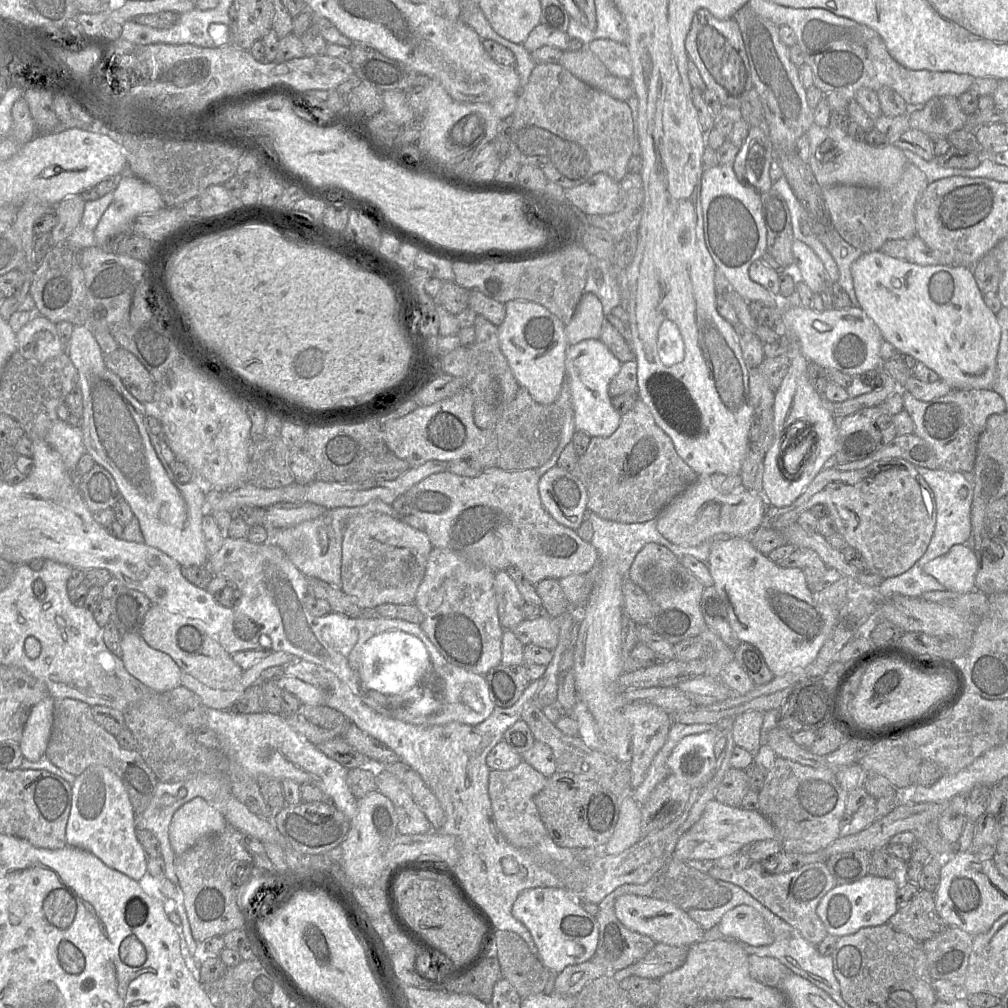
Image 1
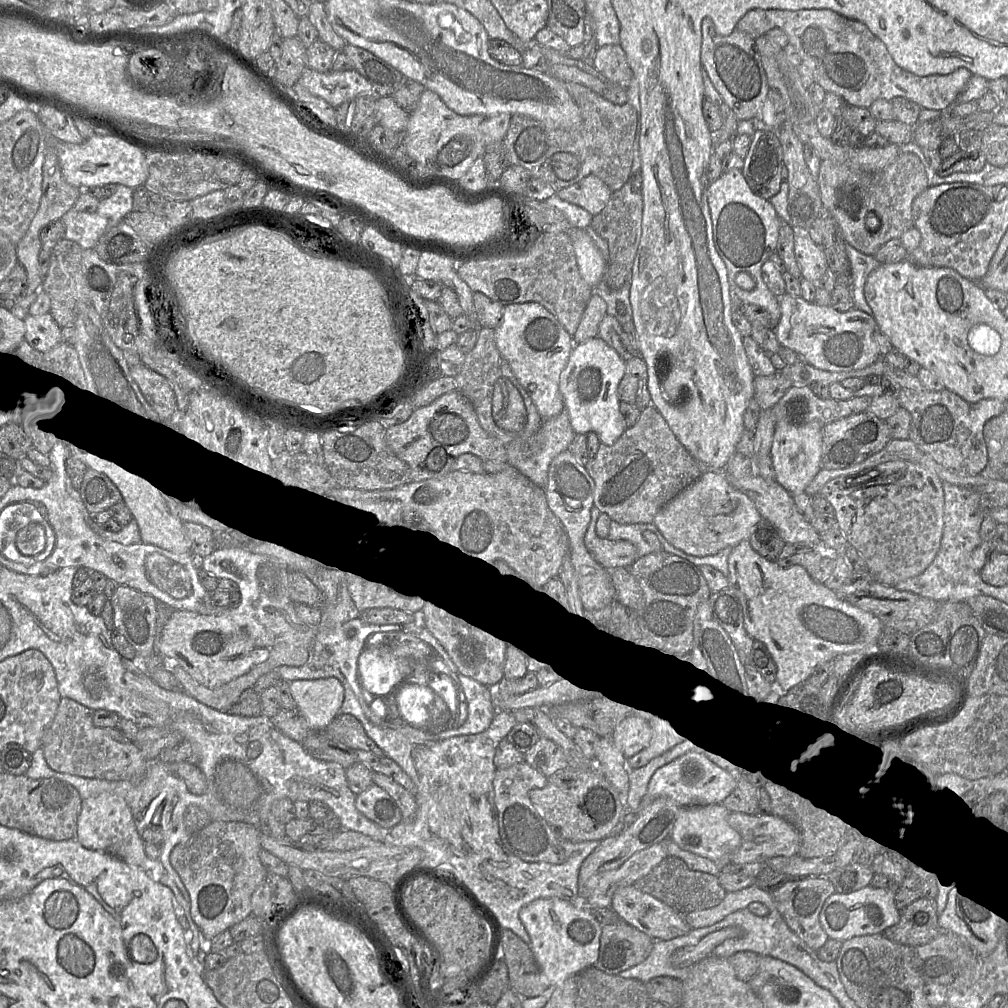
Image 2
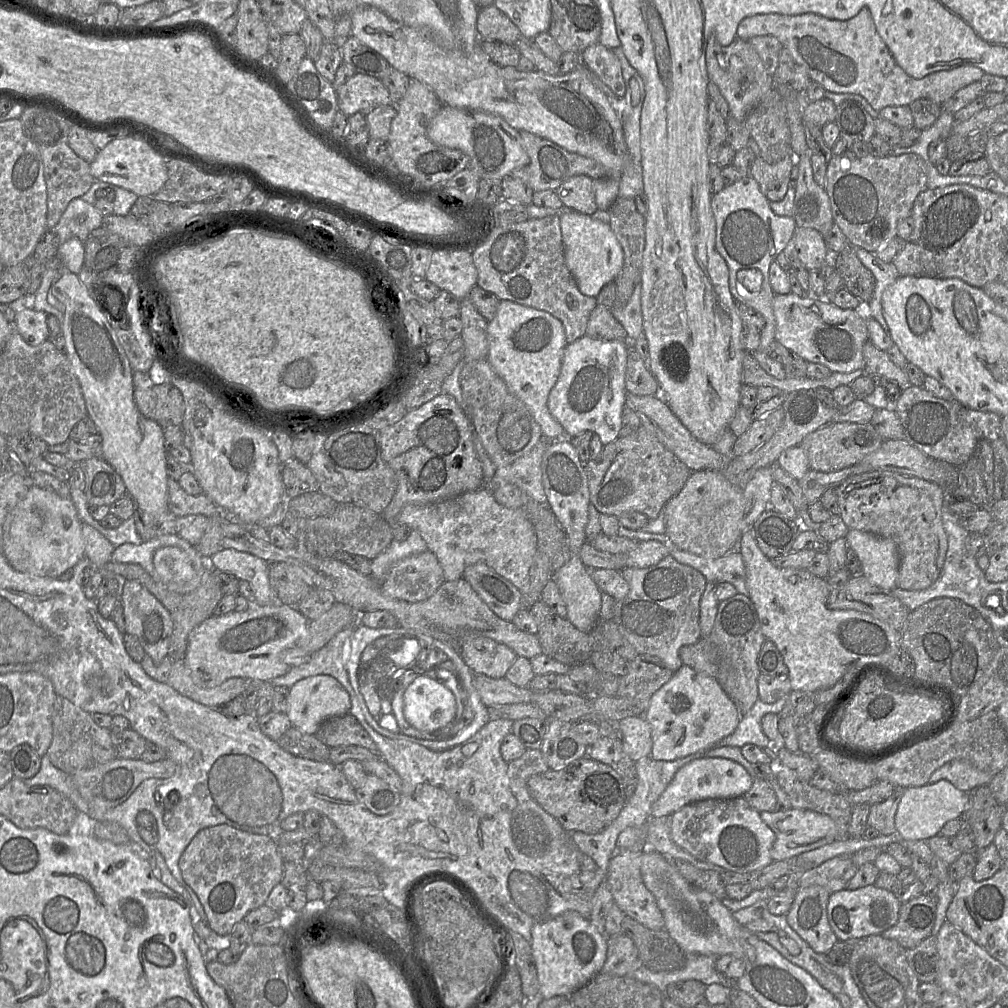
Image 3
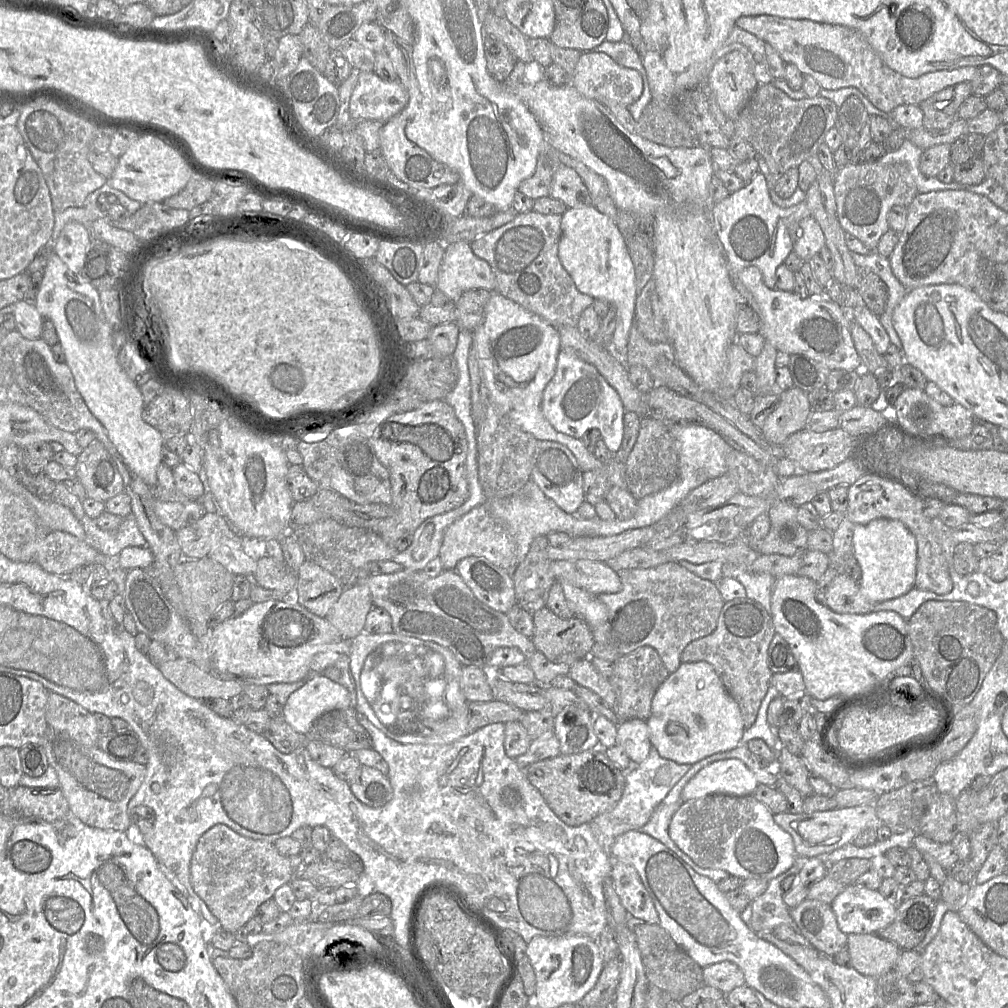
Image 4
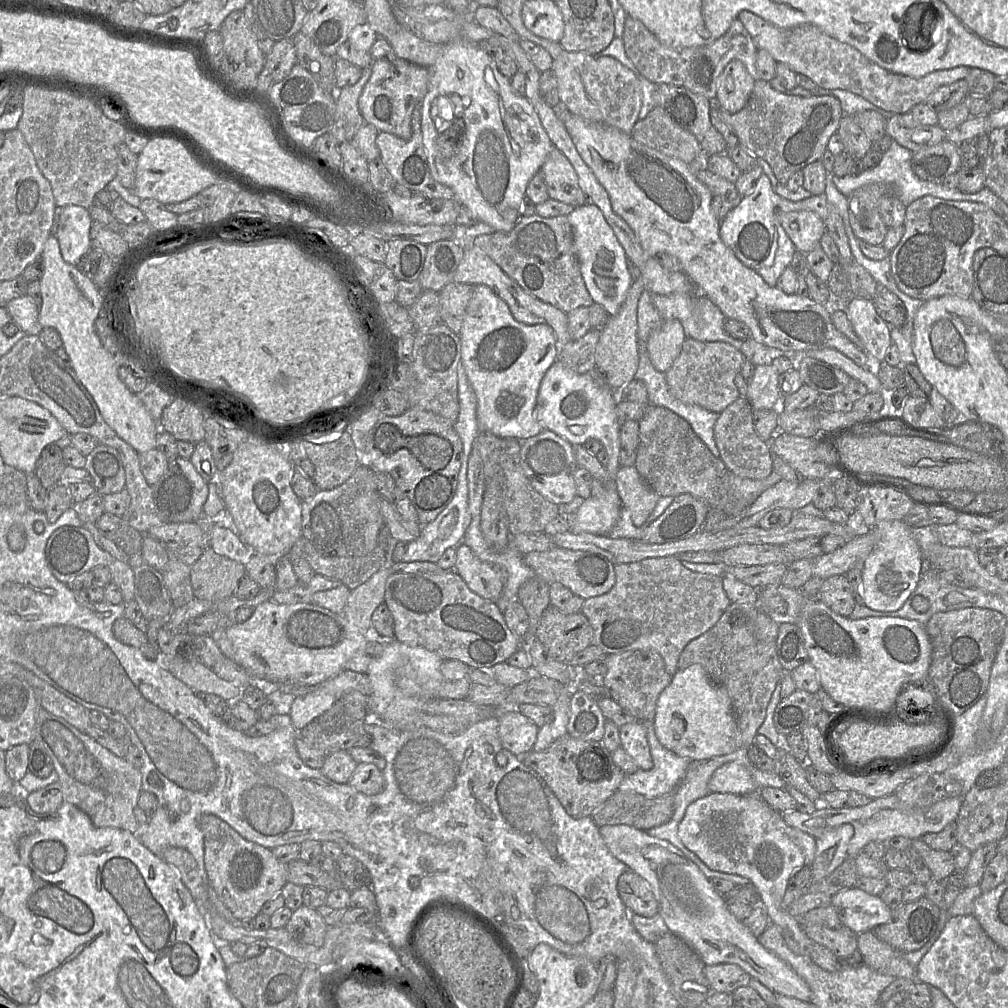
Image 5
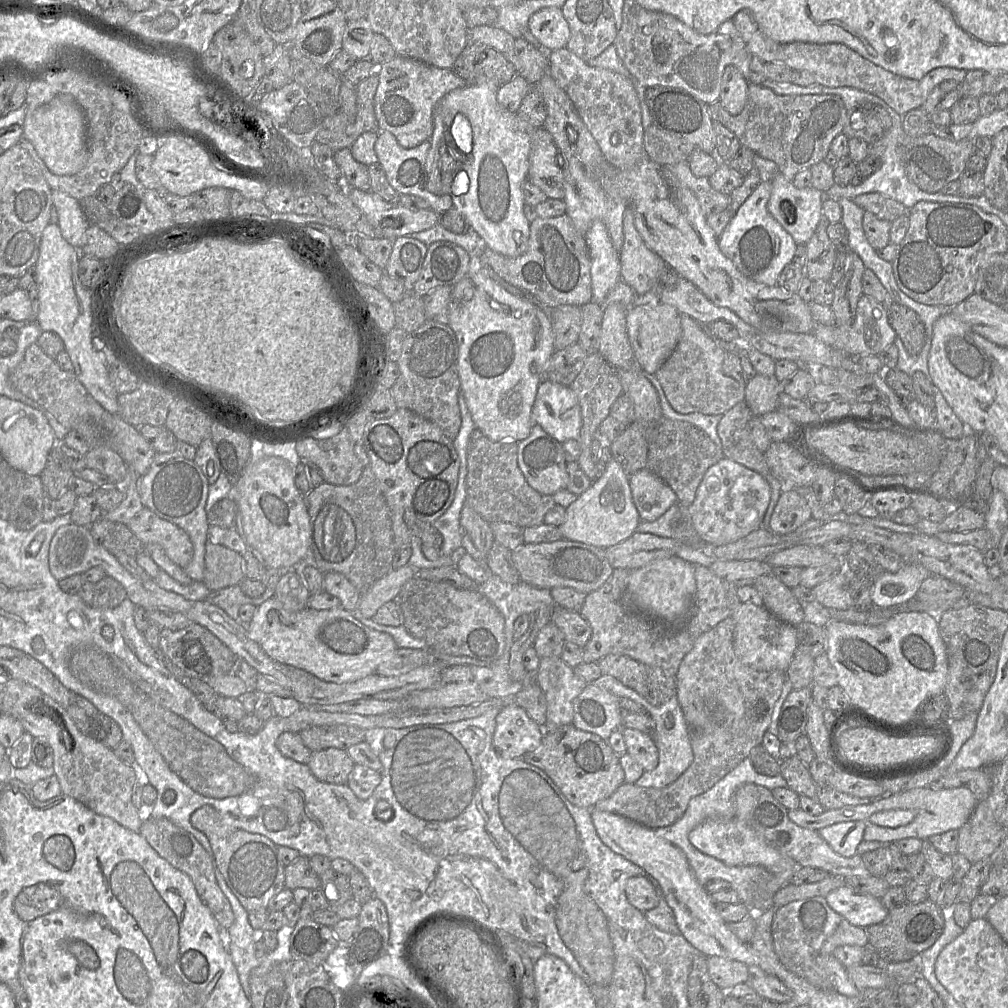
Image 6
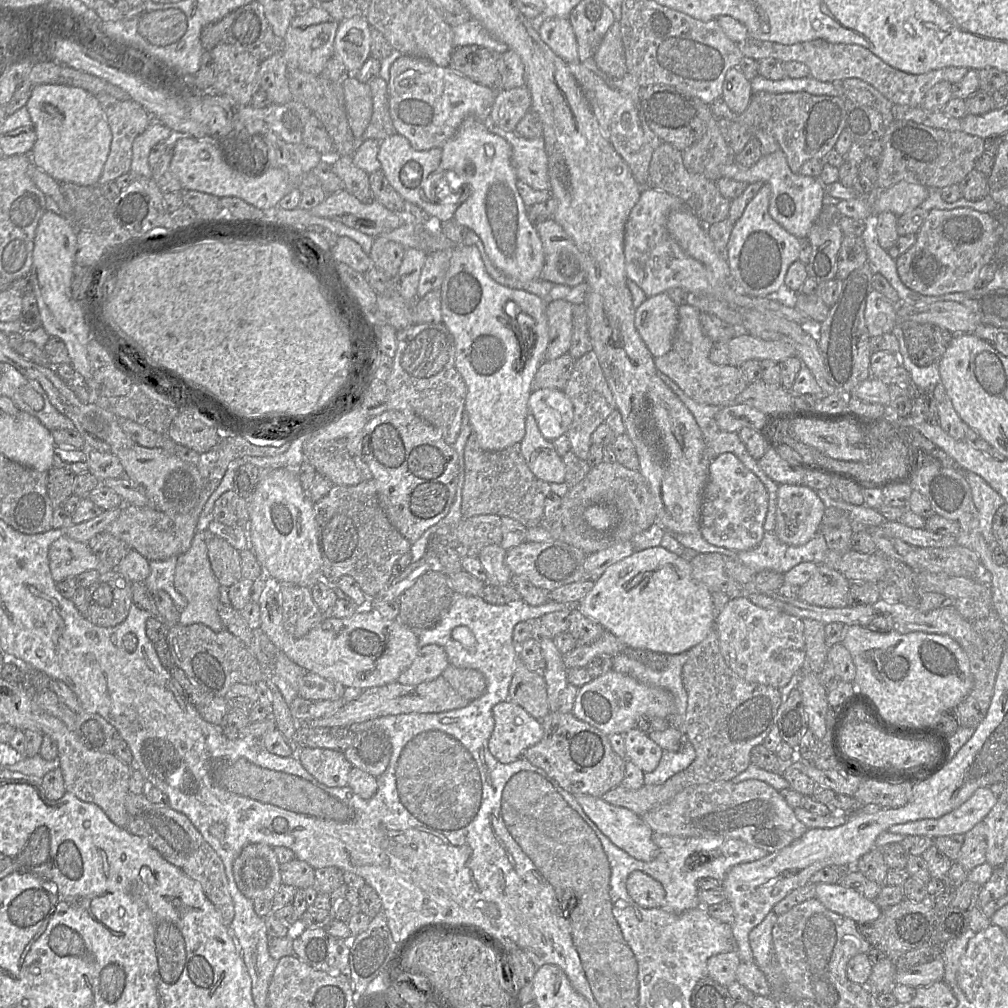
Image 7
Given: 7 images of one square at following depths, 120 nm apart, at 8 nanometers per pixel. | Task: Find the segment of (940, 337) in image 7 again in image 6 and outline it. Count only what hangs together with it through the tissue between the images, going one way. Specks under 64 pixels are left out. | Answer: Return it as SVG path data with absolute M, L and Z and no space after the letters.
M894 302L887 305L887 313L889 323L906 351L912 356L919 355L925 344L926 328L917 313Z

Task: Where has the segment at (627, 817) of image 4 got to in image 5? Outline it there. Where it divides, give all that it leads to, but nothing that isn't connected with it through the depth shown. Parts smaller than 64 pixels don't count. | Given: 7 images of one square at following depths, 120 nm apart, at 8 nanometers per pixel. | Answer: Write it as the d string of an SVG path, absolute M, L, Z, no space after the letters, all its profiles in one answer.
M653 722L642 723L647 731L653 768L638 769L633 774L625 775L618 790L633 791L647 798L656 798L676 789L692 760L665 748L656 736Z

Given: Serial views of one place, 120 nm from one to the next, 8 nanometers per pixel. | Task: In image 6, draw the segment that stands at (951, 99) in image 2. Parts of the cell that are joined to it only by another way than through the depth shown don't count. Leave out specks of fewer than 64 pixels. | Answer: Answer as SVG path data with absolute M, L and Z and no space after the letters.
M745 9L738 11L732 20L748 51L764 63L777 62L791 70L805 70L822 86L852 87L871 93L884 100L900 115L921 108L931 91L940 83L948 80L962 83L967 73L964 69L938 67L921 79L910 79L885 70L841 43L817 44L801 41L780 43L774 41L761 31L750 12Z

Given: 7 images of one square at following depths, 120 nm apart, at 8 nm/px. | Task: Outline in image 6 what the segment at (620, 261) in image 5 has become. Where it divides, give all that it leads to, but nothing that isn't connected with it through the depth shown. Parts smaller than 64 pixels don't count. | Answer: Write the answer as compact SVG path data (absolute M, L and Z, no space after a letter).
M601 220L591 224L584 239L591 262L591 301L603 304L611 290L621 281L620 252L614 248Z

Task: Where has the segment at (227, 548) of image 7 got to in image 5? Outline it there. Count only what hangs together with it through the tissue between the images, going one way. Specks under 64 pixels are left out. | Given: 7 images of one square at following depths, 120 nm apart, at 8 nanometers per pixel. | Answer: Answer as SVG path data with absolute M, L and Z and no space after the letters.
M209 546L190 569L194 597L211 602L230 597L245 574L246 565L215 553Z

